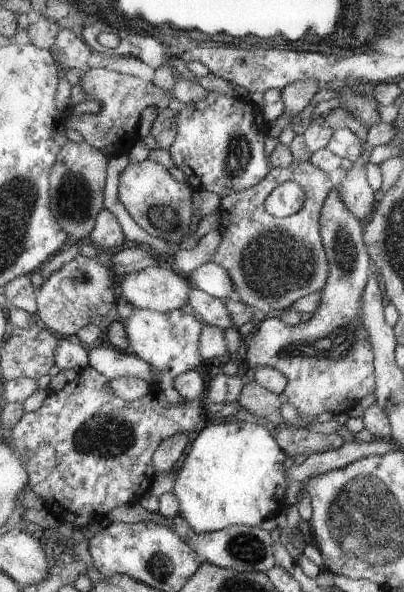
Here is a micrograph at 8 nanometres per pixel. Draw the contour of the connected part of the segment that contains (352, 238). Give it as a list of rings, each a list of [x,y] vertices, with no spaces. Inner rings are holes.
[[[336,187],[323,207],[320,221],[330,277],[321,291],[314,316],[298,325],[283,322],[278,315],[266,316],[254,329],[246,359],[253,368],[268,366],[288,378],[284,394],[288,404],[302,416],[303,423],[325,412],[347,414],[377,389],[375,353],[362,317],[367,281],[373,277],[372,258],[365,243],[365,223],[347,209]]]

